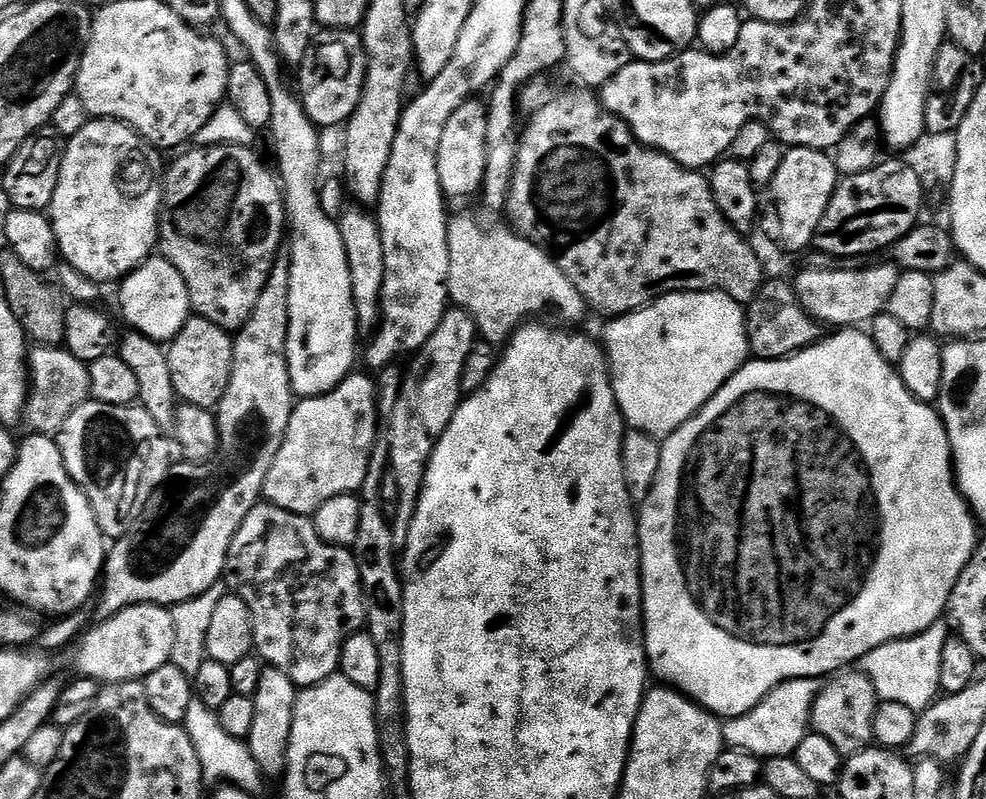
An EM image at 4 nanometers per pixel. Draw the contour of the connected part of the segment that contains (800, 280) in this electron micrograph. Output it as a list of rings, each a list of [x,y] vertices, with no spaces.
[[[876,262],[872,268],[858,270],[840,270],[836,267],[832,269],[816,269],[809,266],[805,267],[804,270],[805,272],[798,273],[796,280],[794,279],[794,289],[798,302],[821,325],[836,324],[832,326],[840,330],[852,330],[857,326],[867,325],[873,318],[885,311],[890,294],[894,292],[898,275],[898,269],[892,262],[887,262],[887,264]]]

